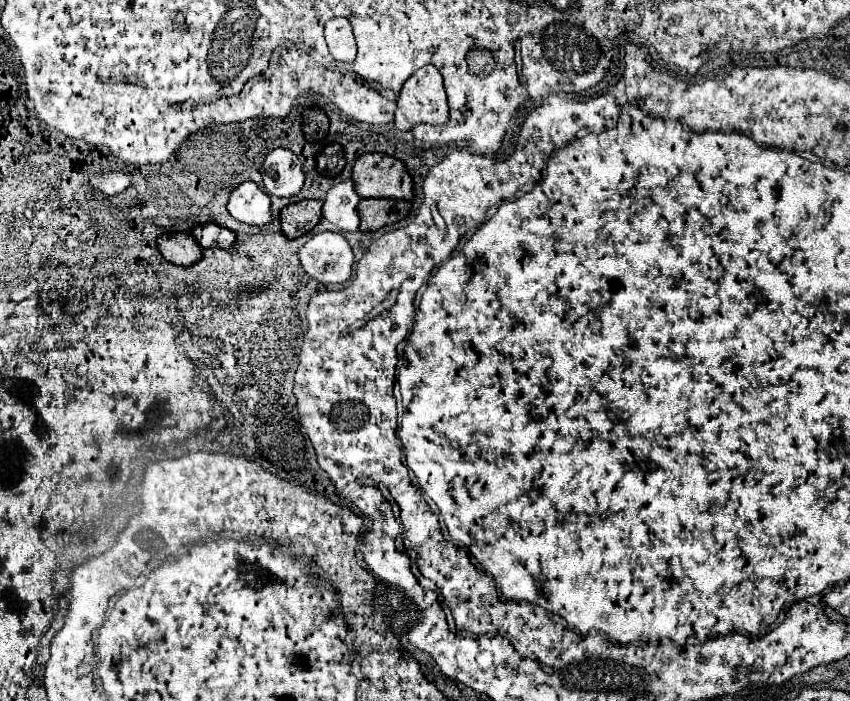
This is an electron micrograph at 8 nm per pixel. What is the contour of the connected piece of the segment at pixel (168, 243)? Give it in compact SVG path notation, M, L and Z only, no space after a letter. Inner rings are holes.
M186 232L162 234L156 240L156 246L158 246L158 252L164 256L164 260L176 266L190 266L202 258L202 250L198 242L194 242L192 234L186 234Z

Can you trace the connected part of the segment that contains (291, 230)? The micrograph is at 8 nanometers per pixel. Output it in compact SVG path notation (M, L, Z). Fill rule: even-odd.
M300 200L288 204L280 212L282 234L286 238L298 238L310 232L320 222L320 216L322 216L322 200Z

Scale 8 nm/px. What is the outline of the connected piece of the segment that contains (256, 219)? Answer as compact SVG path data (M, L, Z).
M252 180L240 182L228 200L228 212L244 224L266 226L270 222L270 198Z

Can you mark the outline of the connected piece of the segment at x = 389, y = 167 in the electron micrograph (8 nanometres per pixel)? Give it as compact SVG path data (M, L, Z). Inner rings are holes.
M362 154L354 162L352 182L362 198L414 198L410 174L400 160L388 154Z

